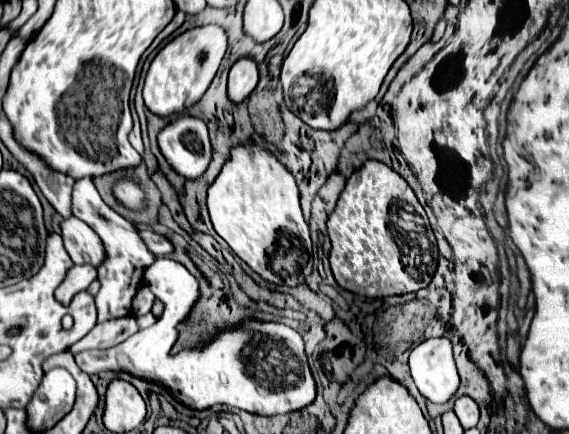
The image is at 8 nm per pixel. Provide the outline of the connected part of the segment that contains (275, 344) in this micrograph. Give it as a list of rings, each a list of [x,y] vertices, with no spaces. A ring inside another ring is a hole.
[[[158,257],[150,269],[144,269],[144,283],[164,303],[162,317],[152,327],[134,333],[110,349],[78,353],[74,359],[84,373],[126,371],[138,379],[166,387],[176,401],[198,411],[212,405],[230,405],[248,413],[278,415],[298,411],[314,401],[316,381],[300,333],[280,323],[246,321],[236,329],[216,335],[216,339],[202,349],[182,349],[178,355],[172,355],[172,347],[178,339],[178,323],[186,319],[200,295],[198,281],[182,263]]]

